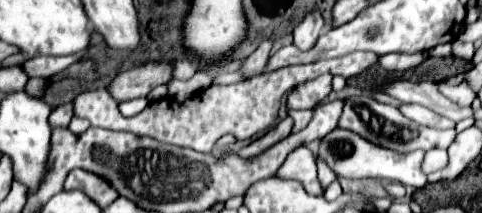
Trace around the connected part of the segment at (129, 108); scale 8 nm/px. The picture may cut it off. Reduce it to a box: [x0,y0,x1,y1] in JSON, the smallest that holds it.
[119,98,147,116]

